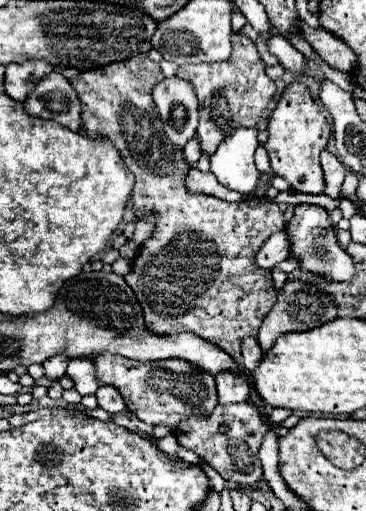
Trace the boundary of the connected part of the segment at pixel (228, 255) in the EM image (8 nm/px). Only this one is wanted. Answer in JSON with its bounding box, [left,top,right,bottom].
[71,54,285,360]

